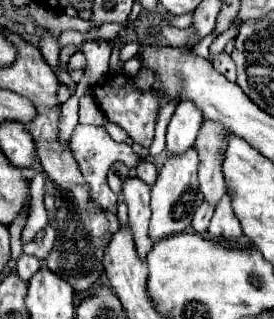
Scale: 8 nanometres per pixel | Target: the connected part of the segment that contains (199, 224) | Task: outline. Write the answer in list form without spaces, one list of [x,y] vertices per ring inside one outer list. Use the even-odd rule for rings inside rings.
[[[202,202],[202,204],[200,204],[200,208],[198,208],[198,210],[196,210],[196,214],[194,214],[194,220],[192,220],[192,228],[194,228],[194,232],[204,234],[204,232],[208,230],[208,224],[210,224],[212,214],[214,214],[214,208],[212,208],[210,204]]]

